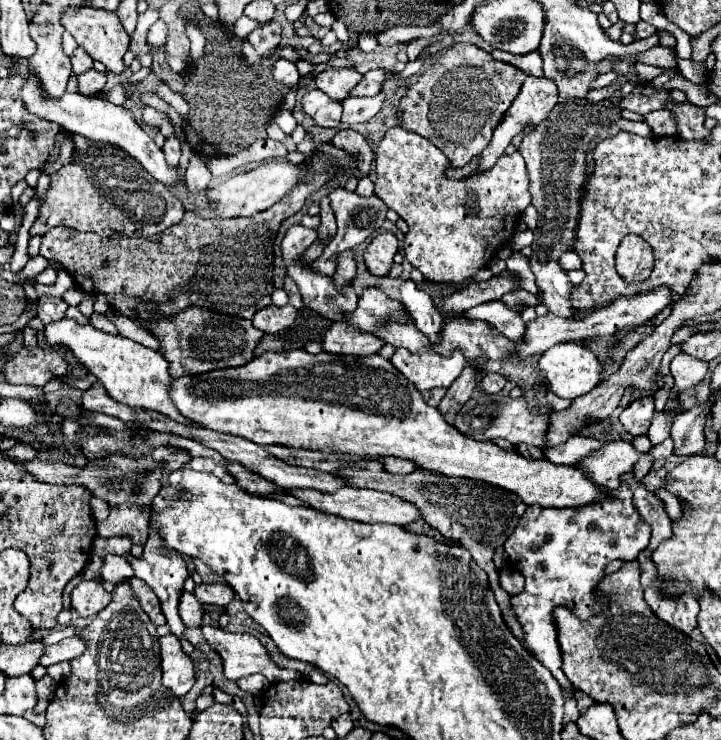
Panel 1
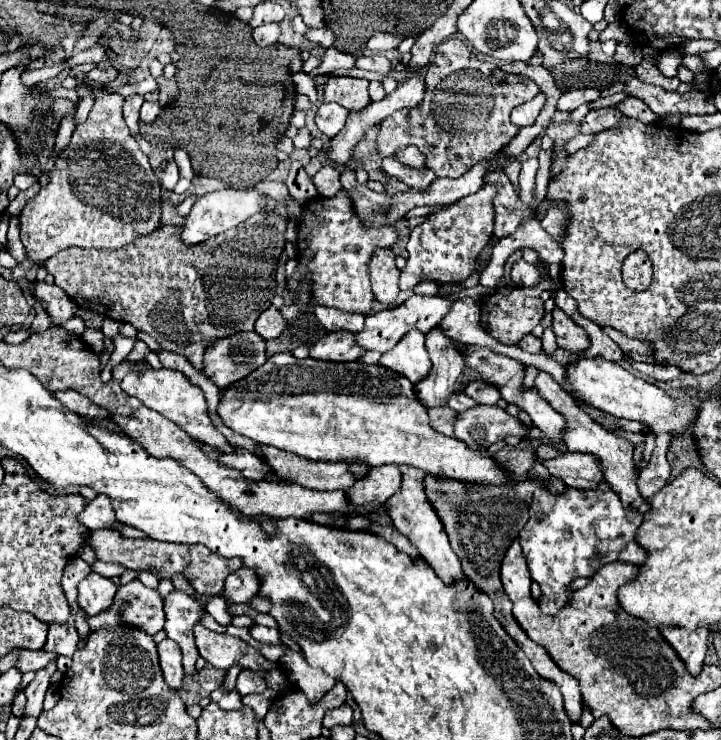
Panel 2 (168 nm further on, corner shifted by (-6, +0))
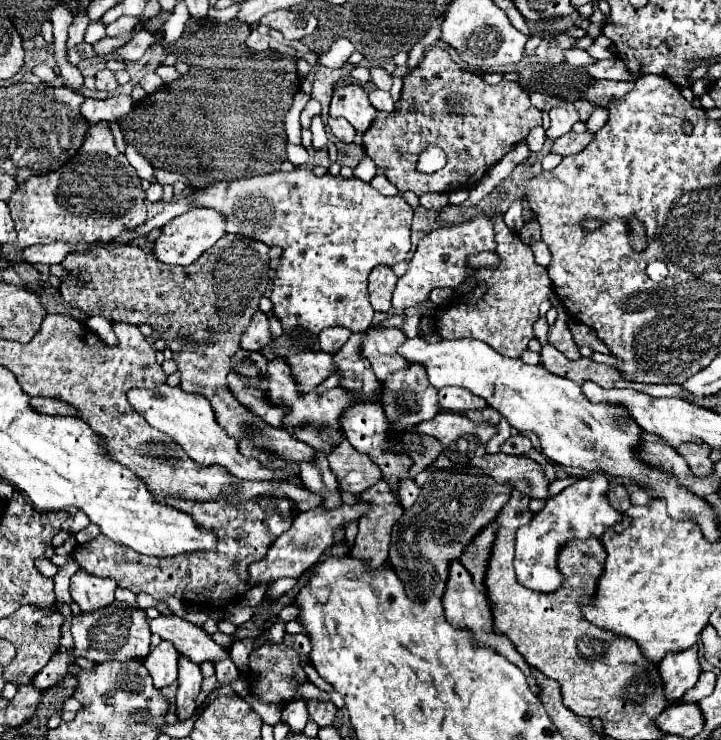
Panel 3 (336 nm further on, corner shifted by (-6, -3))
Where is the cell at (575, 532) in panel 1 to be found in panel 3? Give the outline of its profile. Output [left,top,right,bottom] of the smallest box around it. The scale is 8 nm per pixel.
[514,473,632,593]

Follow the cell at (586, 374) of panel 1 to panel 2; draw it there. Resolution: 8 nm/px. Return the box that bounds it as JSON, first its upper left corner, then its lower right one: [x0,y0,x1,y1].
[566,358,698,498]

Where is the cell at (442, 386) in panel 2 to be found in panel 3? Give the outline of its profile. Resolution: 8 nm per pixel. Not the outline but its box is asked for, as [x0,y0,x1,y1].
[382,365,442,427]

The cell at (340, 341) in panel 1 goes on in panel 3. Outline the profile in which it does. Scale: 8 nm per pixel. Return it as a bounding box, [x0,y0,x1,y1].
[286,351,336,391]

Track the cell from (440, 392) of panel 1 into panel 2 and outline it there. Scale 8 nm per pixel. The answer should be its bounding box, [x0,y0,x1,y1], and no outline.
[448,392,476,410]

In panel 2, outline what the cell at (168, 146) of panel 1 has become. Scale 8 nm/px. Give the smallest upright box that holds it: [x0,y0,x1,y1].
[160,162,178,190]

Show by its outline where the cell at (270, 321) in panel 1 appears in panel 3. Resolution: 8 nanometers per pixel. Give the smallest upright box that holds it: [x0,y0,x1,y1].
[240,311,272,351]

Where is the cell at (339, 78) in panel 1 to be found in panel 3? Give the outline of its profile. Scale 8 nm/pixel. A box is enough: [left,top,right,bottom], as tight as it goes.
[330,85,376,131]

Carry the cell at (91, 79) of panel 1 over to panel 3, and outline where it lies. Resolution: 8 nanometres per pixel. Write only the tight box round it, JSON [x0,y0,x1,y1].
[96,69,118,91]

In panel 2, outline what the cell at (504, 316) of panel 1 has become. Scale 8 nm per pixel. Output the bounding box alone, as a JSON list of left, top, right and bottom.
[518,334,542,352]

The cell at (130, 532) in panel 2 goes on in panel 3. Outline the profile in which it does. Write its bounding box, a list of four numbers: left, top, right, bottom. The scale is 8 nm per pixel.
[75,523,101,544]

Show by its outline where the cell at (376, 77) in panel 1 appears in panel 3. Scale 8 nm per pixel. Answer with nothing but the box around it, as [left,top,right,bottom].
[370,89,394,111]

